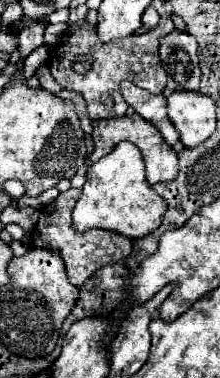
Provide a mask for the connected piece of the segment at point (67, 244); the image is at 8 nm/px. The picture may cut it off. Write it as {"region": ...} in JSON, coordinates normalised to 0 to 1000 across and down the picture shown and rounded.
{"region":[[[318,497],[282,508],[250,532],[177,553],[177,579],[150,606],[150,648],[159,653],[223,653],[223,659],[259,659],[295,690],[305,706],[305,733],[332,754],[368,759],[395,733],[450,712],[459,701],[486,701],[505,690],[559,685],[595,669],[595,632],[568,622],[541,622],[523,611],[477,611],[477,606],[441,606],[441,611],[386,611],[386,616],[341,616],[327,603],[327,556],[368,516],[368,500]]]}

